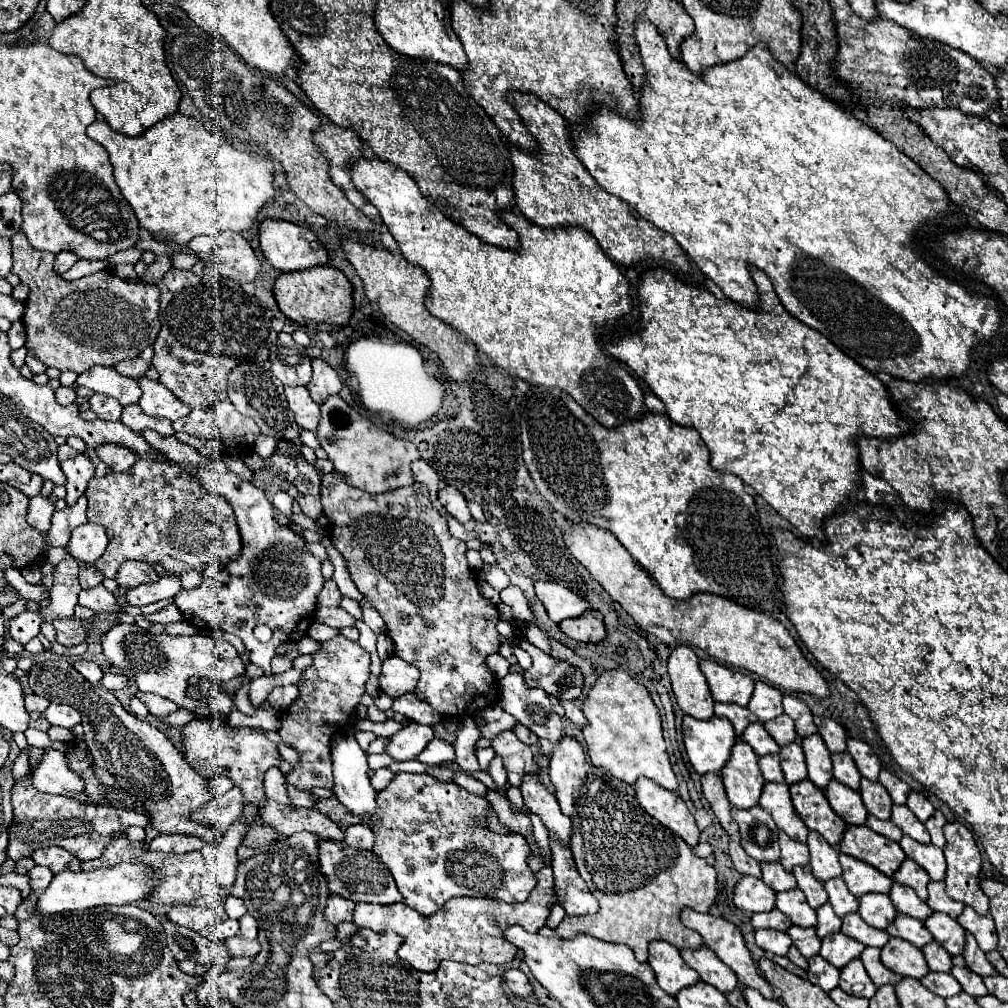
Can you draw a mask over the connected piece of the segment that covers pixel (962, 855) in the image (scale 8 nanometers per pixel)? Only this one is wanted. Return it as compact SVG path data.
M946 823L944 825L944 837L946 837L946 847L944 847L944 857L946 857L946 863L948 863L948 871L946 871L946 893L964 903L964 905L970 905L976 913L980 915L986 915L988 909L990 909L990 901L988 897L982 893L980 889L980 879L978 879L978 871L980 871L980 851L978 851L978 845L974 841L974 835L970 833L970 829L962 823Z

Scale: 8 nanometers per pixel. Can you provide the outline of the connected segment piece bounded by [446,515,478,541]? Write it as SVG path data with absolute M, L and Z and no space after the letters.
M446 515L446 519L448 519L448 525L450 525L450 533L456 537L456 539L460 539L460 541L470 541L470 539L478 539L478 535L476 535L476 531L468 531L462 523L458 523L456 519L452 519L450 515Z

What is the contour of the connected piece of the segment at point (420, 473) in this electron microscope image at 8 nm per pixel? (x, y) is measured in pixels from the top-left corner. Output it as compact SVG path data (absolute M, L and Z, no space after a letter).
M418 459L418 461L412 463L412 471L414 471L414 479L420 481L420 483L424 483L424 485L428 487L430 501L432 501L436 507L440 507L440 503L438 503L438 499L436 499L438 485L440 485L440 477L436 475L436 471L434 471L426 461L422 461L422 459Z

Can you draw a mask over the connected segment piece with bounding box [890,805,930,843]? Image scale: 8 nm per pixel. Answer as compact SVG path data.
M894 805L890 821L896 823L906 835L910 835L912 839L916 839L918 843L930 843L930 835L926 831L924 823L920 823L916 819L916 815L906 805Z

